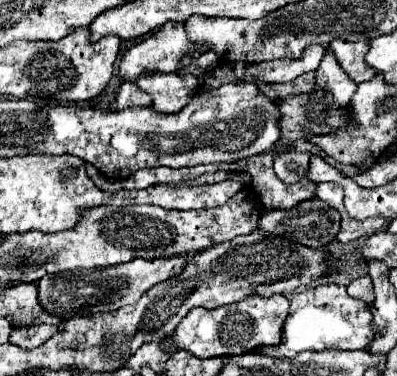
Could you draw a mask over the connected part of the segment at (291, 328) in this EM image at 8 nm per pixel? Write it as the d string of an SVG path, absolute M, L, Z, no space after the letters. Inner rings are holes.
M327 284L327 286L307 286L291 298L289 316L283 324L283 336L277 346L255 348L255 352L271 358L295 358L305 350L367 350L375 340L373 314L371 306L363 300L355 300L347 294L345 286Z

